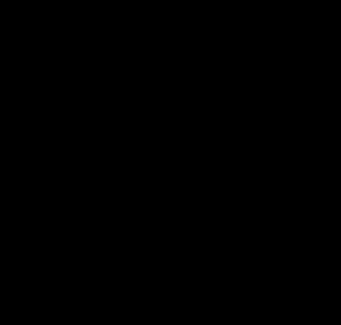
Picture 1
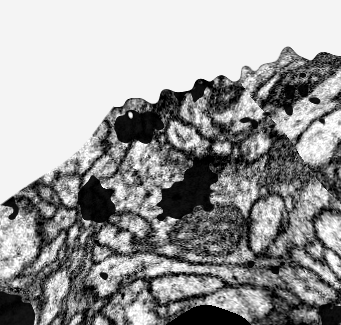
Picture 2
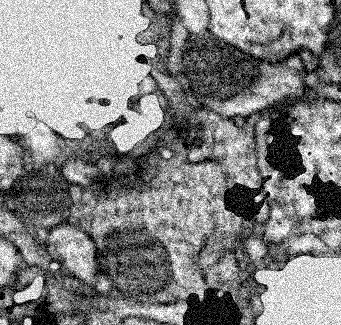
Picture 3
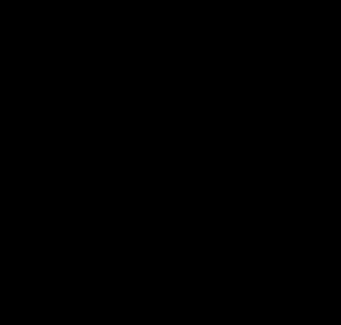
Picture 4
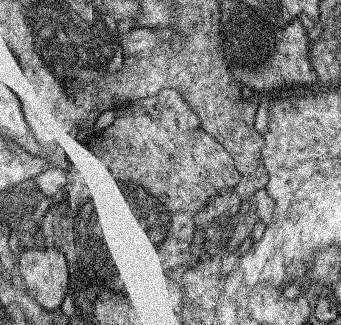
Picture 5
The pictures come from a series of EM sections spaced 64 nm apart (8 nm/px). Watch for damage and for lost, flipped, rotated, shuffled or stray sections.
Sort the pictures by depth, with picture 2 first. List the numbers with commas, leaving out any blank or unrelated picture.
2, 3, 5

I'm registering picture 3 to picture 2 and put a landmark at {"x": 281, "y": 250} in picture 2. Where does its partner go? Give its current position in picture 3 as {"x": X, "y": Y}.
{"x": 68, "y": 280}

